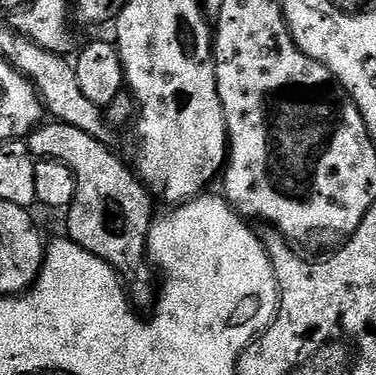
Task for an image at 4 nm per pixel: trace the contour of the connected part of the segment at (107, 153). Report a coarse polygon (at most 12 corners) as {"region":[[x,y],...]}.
{"region":[[55,121],[27,136],[76,175],[67,238],[151,308],[153,196],[109,144]]}

